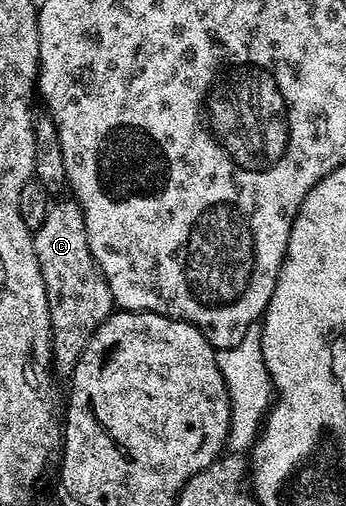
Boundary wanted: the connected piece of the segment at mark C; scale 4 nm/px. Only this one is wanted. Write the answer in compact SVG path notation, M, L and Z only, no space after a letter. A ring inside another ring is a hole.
M65 199L51 206L45 223L33 234L34 251L41 264L49 300L52 367L63 378L75 370L90 331L103 323L115 308L112 290L89 248L83 209L75 199Z

